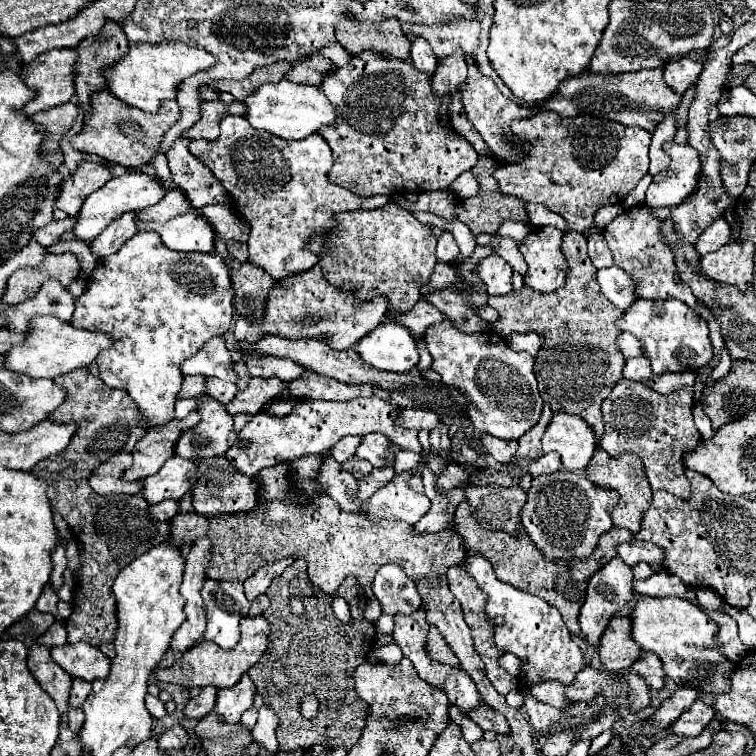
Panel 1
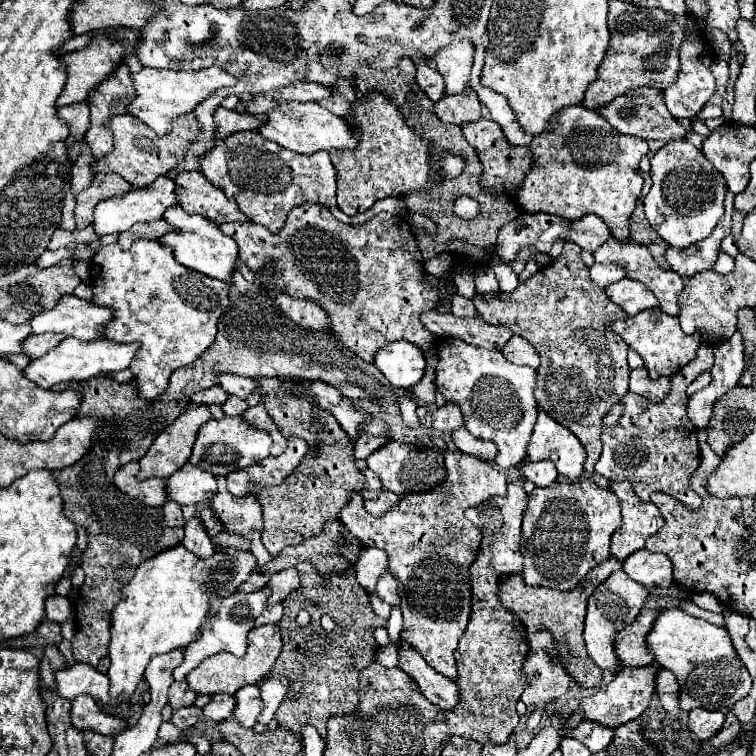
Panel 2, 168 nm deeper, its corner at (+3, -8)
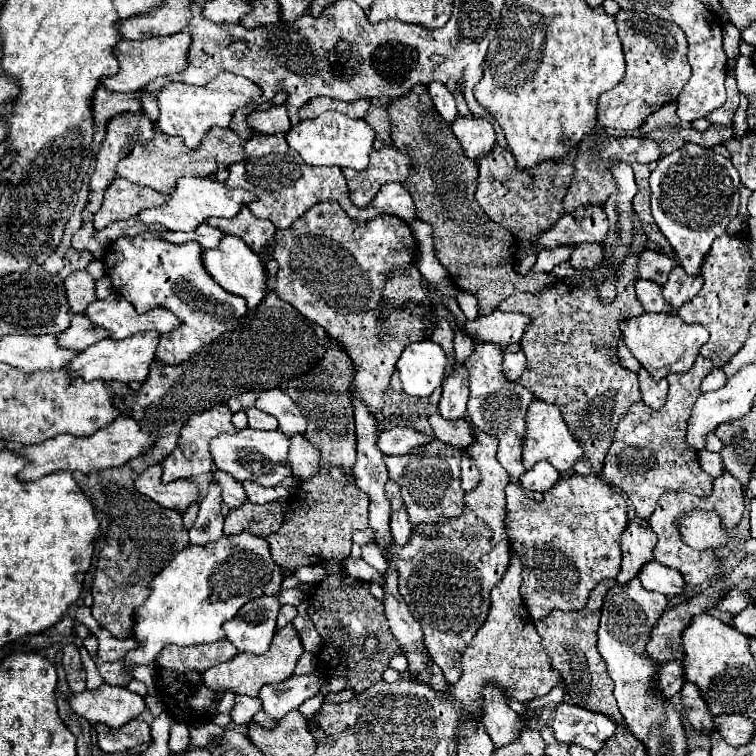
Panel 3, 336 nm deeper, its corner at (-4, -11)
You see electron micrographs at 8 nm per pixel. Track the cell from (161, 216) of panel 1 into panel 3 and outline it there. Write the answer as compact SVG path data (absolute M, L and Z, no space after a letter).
M224 235L220 247L204 251L202 259L204 259L206 271L218 281L218 285L222 285L228 293L244 297L248 301L248 309L258 307L258 303L266 297L266 291L268 291L266 267L258 259L258 255L254 251L250 251L250 247L246 247L246 243L242 243L242 239L238 239L234 235Z

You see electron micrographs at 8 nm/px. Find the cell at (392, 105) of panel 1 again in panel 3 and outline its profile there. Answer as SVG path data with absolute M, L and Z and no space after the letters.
M384 147L380 151L372 151L370 163L364 171L342 169L350 189L350 199L358 207L366 207L384 183L390 181L402 183L410 173L410 163L412 163L410 157L398 151L396 147Z

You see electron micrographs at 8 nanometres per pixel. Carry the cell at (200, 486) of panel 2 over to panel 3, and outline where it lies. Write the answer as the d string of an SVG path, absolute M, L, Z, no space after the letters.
M216 471L214 473L214 479L220 483L222 487L222 499L224 499L224 505L228 505L230 509L236 509L240 507L242 503L246 503L246 491L242 487L242 483L238 479L234 479L232 475L226 475L222 471Z

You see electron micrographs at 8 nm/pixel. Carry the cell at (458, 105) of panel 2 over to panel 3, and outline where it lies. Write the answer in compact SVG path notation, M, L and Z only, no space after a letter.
M472 115L458 117L452 125L452 131L462 145L464 155L472 161L488 155L496 145L494 127L486 119L476 119Z

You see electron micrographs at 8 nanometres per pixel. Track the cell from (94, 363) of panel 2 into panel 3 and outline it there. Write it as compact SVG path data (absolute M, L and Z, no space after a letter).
M146 331L146 333L138 333L132 337L126 337L122 341L114 341L114 339L104 339L100 343L90 345L86 351L78 353L68 365L66 369L72 369L72 377L82 377L84 381L94 381L94 379L102 379L102 381L120 381L120 383L144 383L146 375L150 373L150 365L156 357L156 347L158 347L158 339L160 333L158 331Z

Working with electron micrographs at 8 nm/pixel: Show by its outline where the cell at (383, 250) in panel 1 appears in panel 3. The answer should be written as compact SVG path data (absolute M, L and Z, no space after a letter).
M322 201L314 207L310 207L302 217L296 219L296 223L286 229L286 235L276 235L274 245L270 247L270 255L280 263L280 269L276 273L274 291L276 295L290 303L294 309L298 309L306 319L318 323L326 329L326 333L342 343L342 347L350 353L350 359L356 367L354 387L364 403L368 407L370 415L376 417L384 407L384 393L390 387L390 377L394 373L398 355L402 349L414 341L422 341L424 333L424 317L432 313L428 305L416 307L394 307L380 317L380 297L386 283L386 275L390 269L406 269L414 263L416 257L416 239L408 227L406 221L396 219L394 215L380 215L376 219L370 219L366 223L352 221L346 211L340 207L338 201Z

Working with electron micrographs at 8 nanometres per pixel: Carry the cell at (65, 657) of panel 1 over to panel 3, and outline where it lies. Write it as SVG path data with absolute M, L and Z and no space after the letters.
M102 685L94 691L76 693L70 697L68 703L76 715L90 723L92 733L94 727L100 723L108 727L122 727L146 709L146 703L140 695L130 693L126 687L112 685Z

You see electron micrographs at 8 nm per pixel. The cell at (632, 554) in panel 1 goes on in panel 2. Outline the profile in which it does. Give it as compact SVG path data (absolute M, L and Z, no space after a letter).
M639 550L623 560L623 572L645 588L669 588L673 582L673 566L665 554Z

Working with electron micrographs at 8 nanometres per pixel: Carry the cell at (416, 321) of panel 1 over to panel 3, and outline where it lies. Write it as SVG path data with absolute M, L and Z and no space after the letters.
M494 311L492 315L478 317L476 321L466 323L466 331L470 331L476 341L488 341L488 343L506 347L510 343L520 341L520 337L530 321L532 321L532 317L528 317L524 313Z

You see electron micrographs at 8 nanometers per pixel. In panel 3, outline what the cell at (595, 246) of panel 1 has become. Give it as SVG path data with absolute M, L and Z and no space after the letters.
M644 251L640 255L638 275L642 279L650 279L650 281L656 281L656 283L664 285L668 275L670 275L670 271L674 271L674 267L678 267L678 261L674 257L668 257L664 253Z

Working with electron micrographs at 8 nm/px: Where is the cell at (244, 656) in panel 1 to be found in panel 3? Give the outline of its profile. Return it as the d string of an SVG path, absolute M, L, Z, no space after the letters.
M288 623L286 627L278 629L274 639L272 639L272 647L268 653L264 655L250 655L250 653L238 653L234 659L222 663L222 665L214 665L210 667L204 675L202 675L202 681L206 687L218 691L218 689L228 689L232 693L242 693L242 695L250 695L250 697L258 697L260 689L264 685L270 685L270 683L280 683L284 679L288 679L294 669L296 669L296 663L300 659L300 655L304 653L304 647L302 647L302 641L300 641L300 635L296 633L296 629Z

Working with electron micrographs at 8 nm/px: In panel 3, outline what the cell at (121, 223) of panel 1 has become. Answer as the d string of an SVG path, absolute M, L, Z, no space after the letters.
M200 225L196 231L192 233L174 233L174 231L164 231L160 233L164 239L170 239L172 243L184 243L184 241L198 241L204 249L214 249L218 247L220 239L222 239L222 231L218 227L212 225Z

